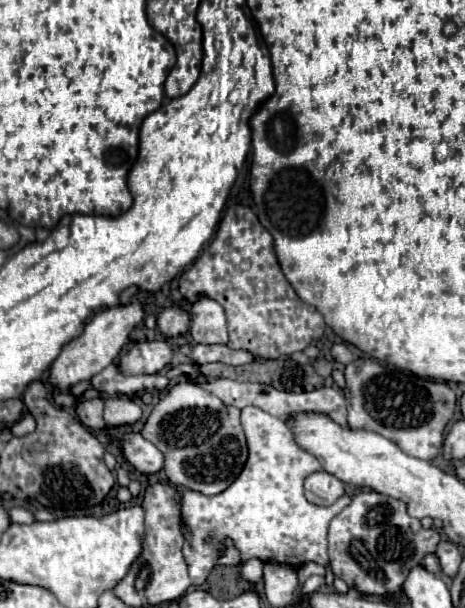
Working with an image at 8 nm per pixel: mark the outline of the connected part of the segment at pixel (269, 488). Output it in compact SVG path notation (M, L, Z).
M247 406L241 410L241 426L247 436L249 458L237 480L215 496L179 490L183 534L189 536L193 550L193 562L189 564L189 578L193 586L201 586L219 564L219 558L227 548L227 538L239 550L241 562L259 558L261 562L287 564L293 568L307 562L321 564L323 568L329 566L329 522L351 502L349 496L341 496L331 508L307 502L303 496L303 482L309 474L319 472L321 464L313 458L313 454L297 446L293 430L285 422L255 406Z

